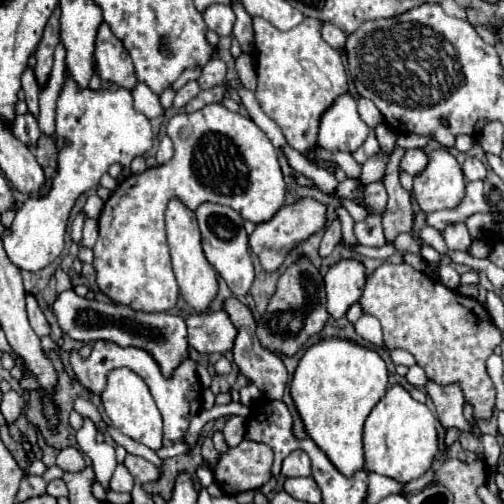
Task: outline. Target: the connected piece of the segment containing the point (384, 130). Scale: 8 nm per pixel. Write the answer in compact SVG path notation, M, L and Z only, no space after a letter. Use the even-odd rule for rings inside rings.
M385 123L377 125L375 133L377 133L377 139L379 139L381 151L383 151L383 153L393 153L395 143L397 143L397 133L395 133L389 125L385 125Z

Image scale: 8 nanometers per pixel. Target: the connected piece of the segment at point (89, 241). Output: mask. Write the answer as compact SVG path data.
M87 219L87 221L85 221L85 227L83 227L81 245L93 247L95 241L97 241L97 221L95 221L95 219Z

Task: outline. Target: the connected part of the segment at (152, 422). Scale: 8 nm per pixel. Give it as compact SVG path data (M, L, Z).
M121 367L121 369L113 369L107 377L107 387L101 393L101 401L105 407L107 417L111 419L111 423L127 437L131 437L137 443L147 445L149 449L157 451L161 449L161 441L163 441L163 421L161 421L161 413L149 393L149 387L145 385L145 381L141 381L139 375L135 375L131 369Z

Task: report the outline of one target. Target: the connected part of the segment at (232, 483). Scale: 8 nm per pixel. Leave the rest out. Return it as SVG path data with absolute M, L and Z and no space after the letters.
M243 439L237 447L219 453L211 473L225 495L239 495L265 485L271 479L271 465L273 449L269 449L269 445Z

